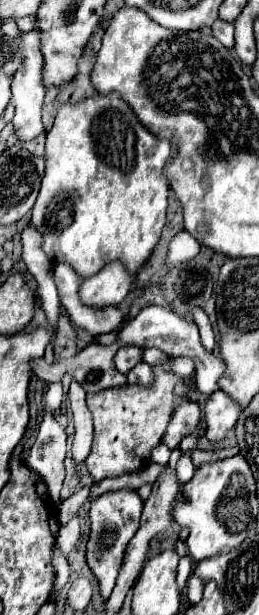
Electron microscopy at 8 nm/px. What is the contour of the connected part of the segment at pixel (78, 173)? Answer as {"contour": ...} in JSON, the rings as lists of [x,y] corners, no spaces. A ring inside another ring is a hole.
{"contour":[[[96,92],[72,106],[62,104],[46,134],[46,174],[30,218],[30,224],[42,232],[46,256],[52,262],[72,264],[82,278],[90,278],[112,260],[120,260],[130,272],[138,272],[158,244],[166,222],[170,186],[164,168],[170,162],[170,154],[170,140],[146,130],[118,92]]]}

